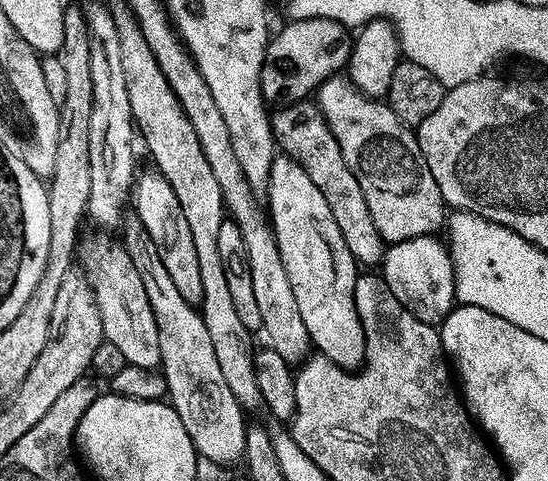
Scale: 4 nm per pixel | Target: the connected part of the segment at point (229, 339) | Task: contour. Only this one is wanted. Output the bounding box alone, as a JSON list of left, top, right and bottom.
[113,17,260,404]

